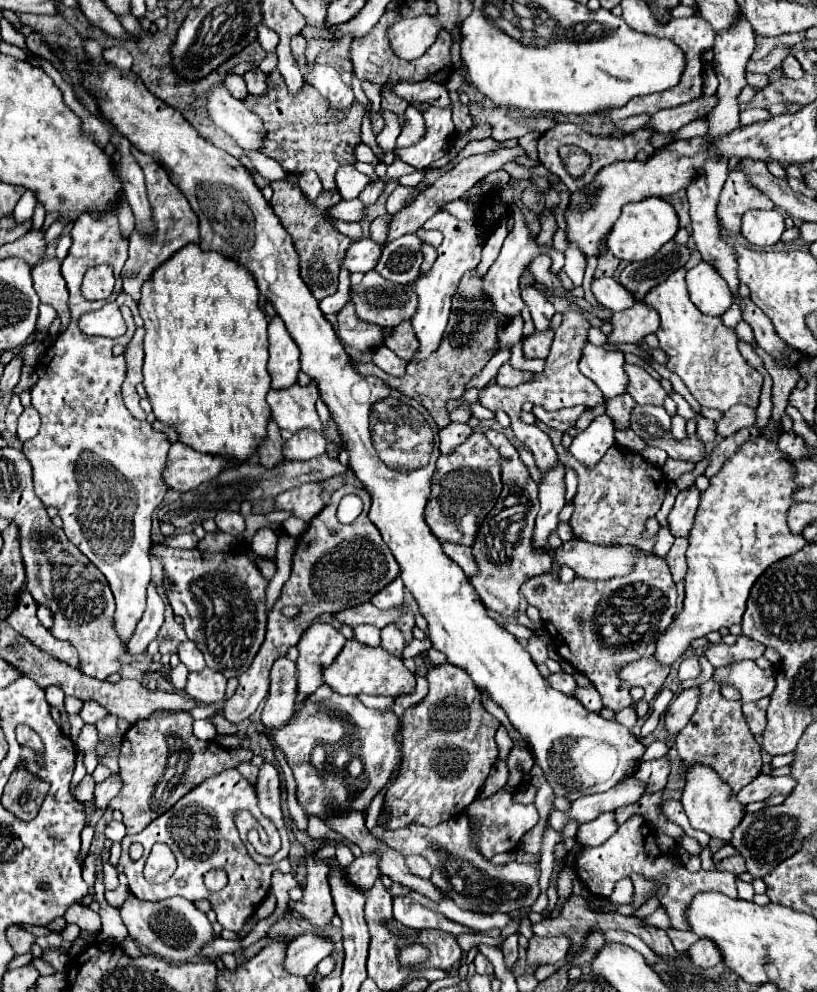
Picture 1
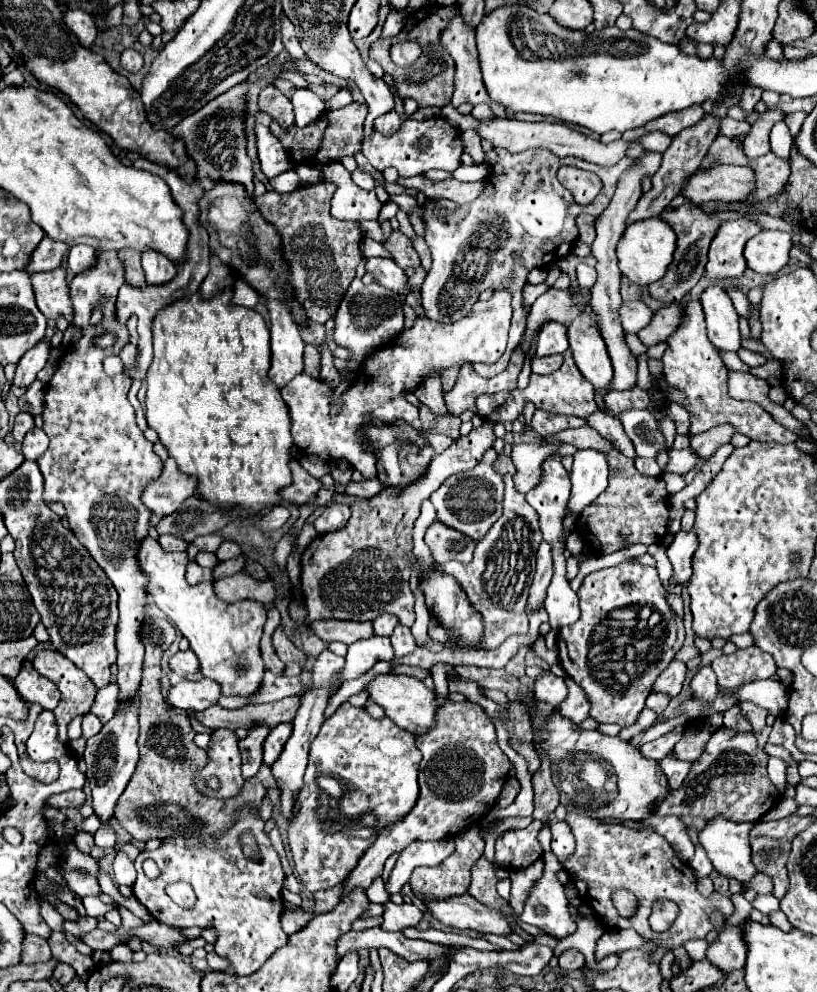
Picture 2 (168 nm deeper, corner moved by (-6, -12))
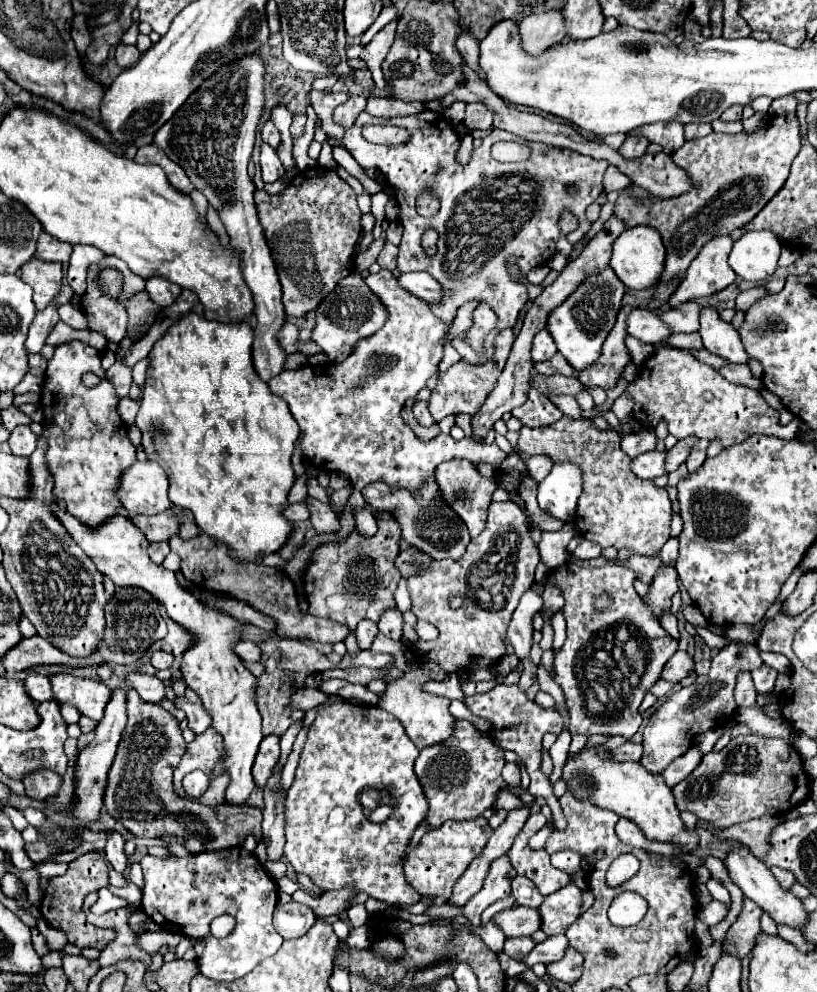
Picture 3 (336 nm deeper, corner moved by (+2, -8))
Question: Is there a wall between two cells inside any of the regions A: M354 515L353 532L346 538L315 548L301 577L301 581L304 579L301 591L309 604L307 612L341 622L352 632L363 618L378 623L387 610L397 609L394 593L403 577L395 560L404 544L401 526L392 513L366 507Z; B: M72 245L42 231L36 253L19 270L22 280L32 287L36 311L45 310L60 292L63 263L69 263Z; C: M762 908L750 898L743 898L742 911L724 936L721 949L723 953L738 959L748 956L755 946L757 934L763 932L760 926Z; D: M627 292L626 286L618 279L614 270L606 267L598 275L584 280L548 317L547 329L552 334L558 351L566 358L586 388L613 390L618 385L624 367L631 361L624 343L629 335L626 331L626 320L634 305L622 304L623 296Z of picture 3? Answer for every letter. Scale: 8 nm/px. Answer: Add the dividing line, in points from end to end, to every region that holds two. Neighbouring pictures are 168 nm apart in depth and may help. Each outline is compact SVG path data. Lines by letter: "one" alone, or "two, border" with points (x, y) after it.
A: two, border (374, 511), (376, 530), (371, 535), (359, 533), (354, 527)
B: two, border (33, 257), (48, 261), (60, 261), (62, 263)
C: one
D: two, border (622, 304), (617, 311), (613, 326), (601, 345), (601, 353), (598, 360), (576, 374)

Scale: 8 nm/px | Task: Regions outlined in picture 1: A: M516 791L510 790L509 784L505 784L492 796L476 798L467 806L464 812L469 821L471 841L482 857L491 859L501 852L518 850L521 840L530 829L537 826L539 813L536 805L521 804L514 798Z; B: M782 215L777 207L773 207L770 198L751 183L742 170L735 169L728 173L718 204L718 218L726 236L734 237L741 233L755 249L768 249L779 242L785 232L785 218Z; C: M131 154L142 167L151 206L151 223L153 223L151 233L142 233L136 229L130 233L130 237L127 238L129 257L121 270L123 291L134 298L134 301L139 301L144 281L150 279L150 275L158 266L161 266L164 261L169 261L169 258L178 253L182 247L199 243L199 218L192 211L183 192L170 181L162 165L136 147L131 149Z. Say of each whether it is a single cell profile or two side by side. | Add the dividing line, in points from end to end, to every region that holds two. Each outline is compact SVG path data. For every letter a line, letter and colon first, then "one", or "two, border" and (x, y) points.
A: one
B: two, border (772, 207), (748, 209), (740, 218), (740, 232)
C: one

